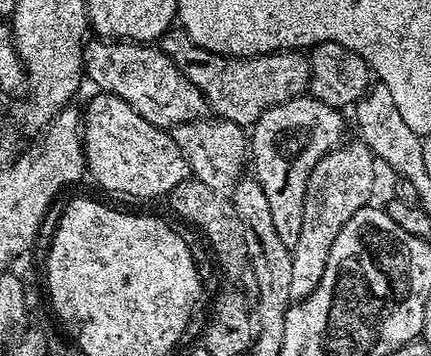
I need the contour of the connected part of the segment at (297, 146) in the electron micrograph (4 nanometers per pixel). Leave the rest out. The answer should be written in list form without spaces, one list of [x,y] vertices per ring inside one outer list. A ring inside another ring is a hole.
[[[305,95],[290,99],[286,103],[278,103],[278,107],[270,107],[256,120],[255,125],[251,126],[250,161],[251,164],[256,164],[254,176],[260,182],[262,191],[266,191],[266,200],[270,203],[270,216],[274,219],[274,231],[278,231],[278,239],[282,239],[282,243],[286,243],[286,247],[290,250],[298,243],[298,235],[302,235],[306,183],[317,163],[341,144],[344,116],[341,110],[322,103],[317,97]]]

